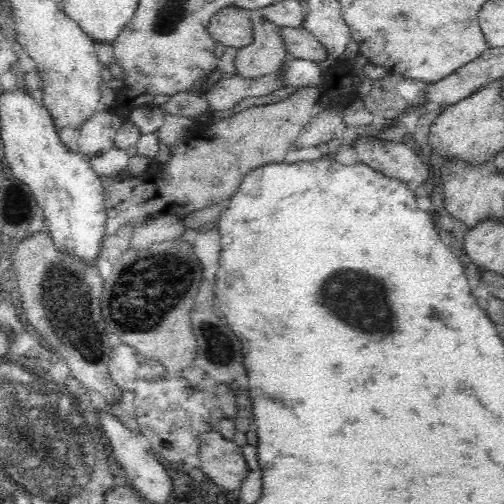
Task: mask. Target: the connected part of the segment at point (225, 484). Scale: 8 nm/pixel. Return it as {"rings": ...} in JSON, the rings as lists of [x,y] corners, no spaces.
{"rings":[[[215,429],[199,434],[197,439],[199,442],[197,452],[200,458],[199,466],[202,468],[202,471],[204,471],[205,476],[208,476],[208,479],[211,479],[213,484],[221,487],[222,490],[226,492],[238,490],[250,470],[242,446],[234,443],[232,440],[224,438],[221,433]]]}

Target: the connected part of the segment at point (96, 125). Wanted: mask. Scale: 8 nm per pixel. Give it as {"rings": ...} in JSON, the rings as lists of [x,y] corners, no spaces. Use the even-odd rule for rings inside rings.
{"rings":[[[102,108],[96,110],[88,120],[83,121],[78,128],[80,137],[77,140],[78,146],[84,156],[100,156],[108,152],[114,146],[114,140],[118,128],[122,126],[123,120],[116,115]]]}

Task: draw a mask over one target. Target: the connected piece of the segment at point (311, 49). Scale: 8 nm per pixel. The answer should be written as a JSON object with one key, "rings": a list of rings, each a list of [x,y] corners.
{"rings":[[[302,27],[280,28],[280,33],[284,39],[287,51],[294,58],[304,60],[324,60],[326,58],[326,47],[311,33]]]}

